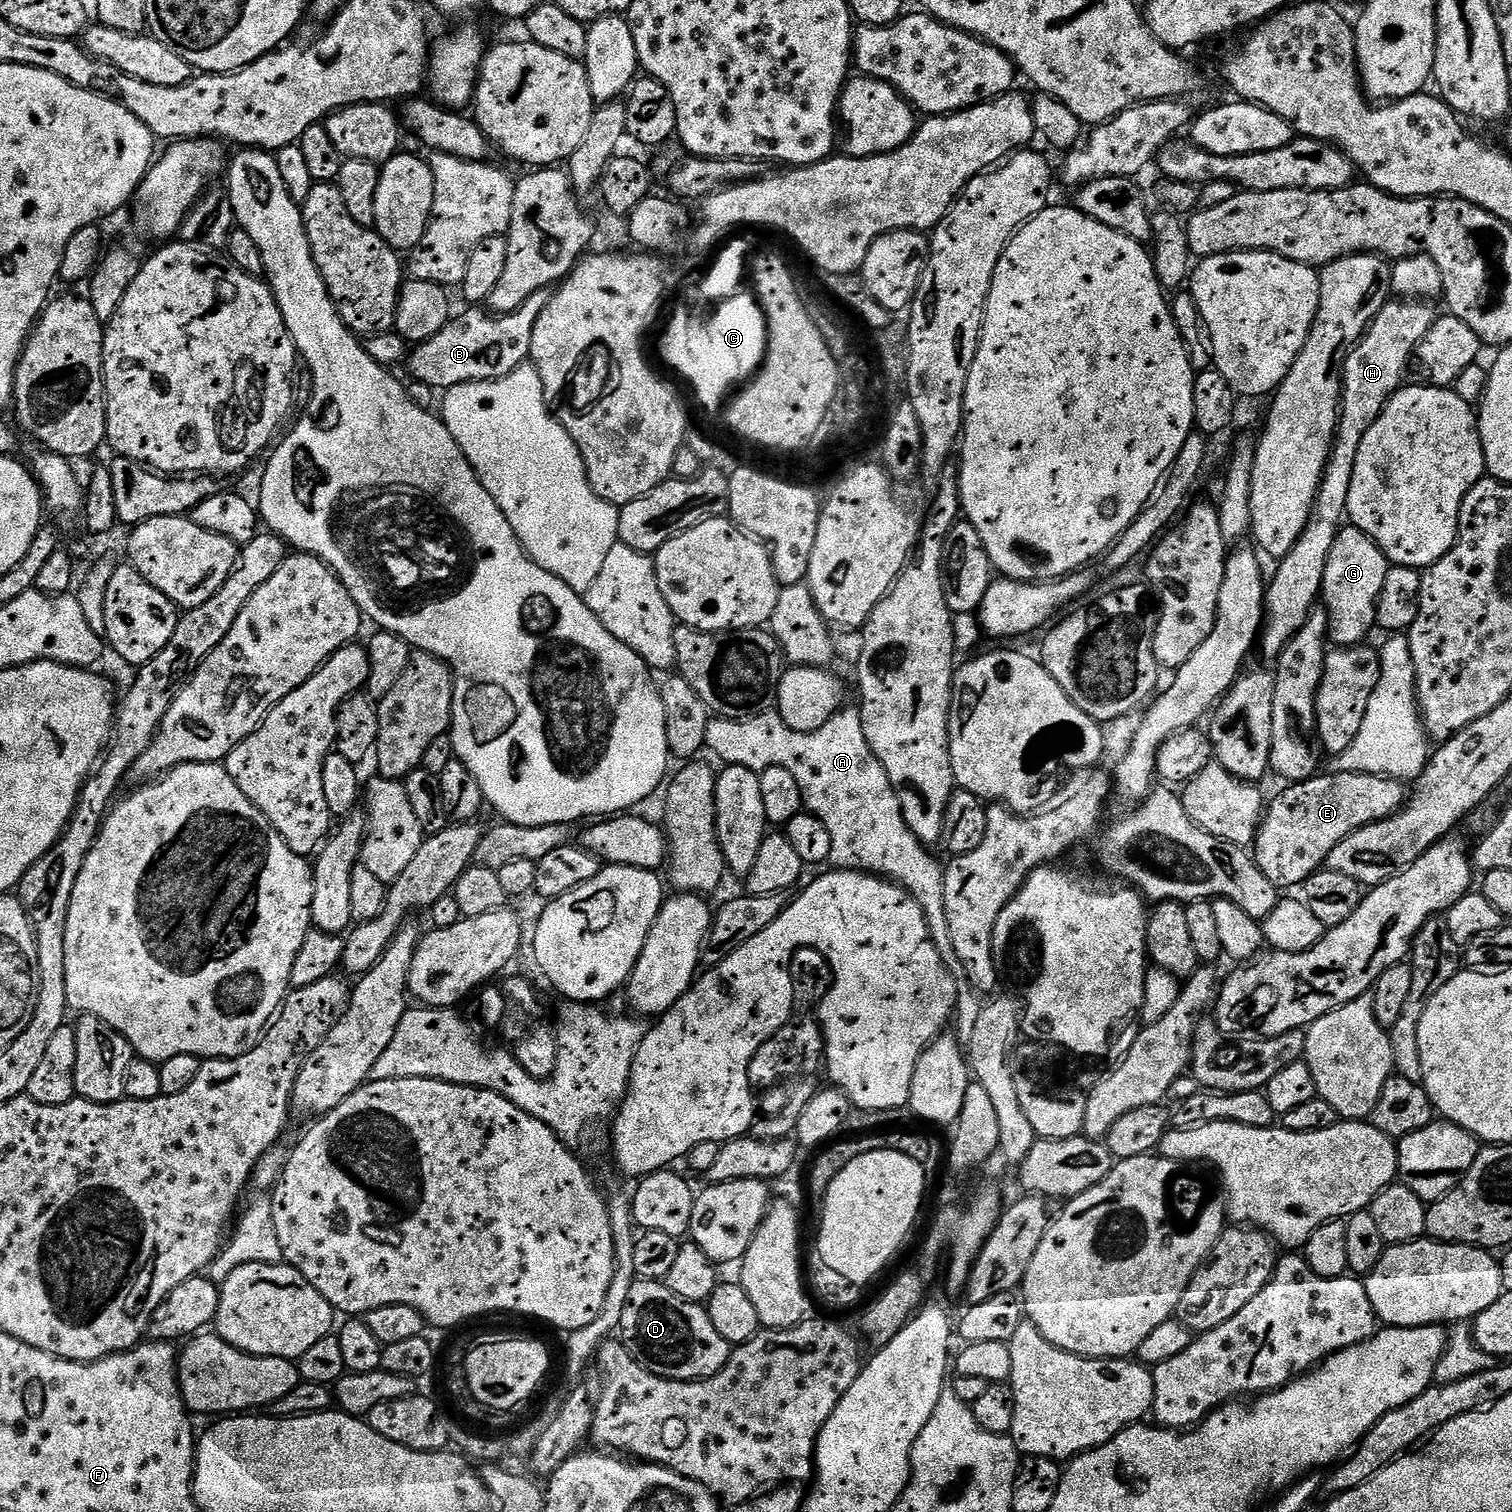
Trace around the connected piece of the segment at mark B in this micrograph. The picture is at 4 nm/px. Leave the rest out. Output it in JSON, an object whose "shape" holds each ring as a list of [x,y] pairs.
{"shape":[[[547,291],[530,294],[518,310],[507,314],[493,314],[483,307],[472,306],[461,316],[460,313],[453,315],[434,338],[423,340],[411,349],[406,361],[407,367],[412,367],[411,379],[433,390],[447,390],[475,380],[506,378],[506,374],[531,357],[534,326],[542,310],[546,310],[548,297]]]}

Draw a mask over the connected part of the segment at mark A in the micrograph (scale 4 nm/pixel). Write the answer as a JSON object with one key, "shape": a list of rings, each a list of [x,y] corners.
{"shape":[[[845,706],[839,712],[833,714],[830,722],[826,722],[826,726],[822,726],[813,732],[799,732],[798,730],[790,730],[790,726],[786,726],[786,722],[782,722],[780,713],[775,710],[759,712],[757,716],[750,718],[742,718],[741,720],[725,720],[723,718],[712,718],[708,721],[708,729],[706,730],[706,748],[710,753],[713,752],[718,759],[724,760],[725,765],[733,764],[734,766],[746,766],[755,772],[765,772],[770,766],[782,766],[782,770],[790,770],[790,774],[794,774],[794,779],[798,781],[798,786],[802,786],[802,798],[804,799],[804,807],[809,812],[813,812],[818,819],[826,826],[826,830],[830,830],[830,858],[828,864],[836,870],[847,870],[849,872],[866,872],[874,876],[882,876],[885,880],[892,881],[893,884],[899,884],[900,887],[906,889],[918,903],[924,908],[926,914],[926,922],[928,929],[932,935],[934,946],[938,946],[938,954],[942,958],[942,962],[946,966],[948,975],[954,978],[957,989],[964,990],[969,987],[968,975],[966,974],[966,966],[962,966],[962,958],[958,958],[958,950],[954,950],[954,942],[950,939],[950,922],[946,918],[946,886],[944,885],[944,869],[943,863],[939,864],[934,857],[931,856],[929,845],[923,844],[920,839],[906,826],[904,815],[902,814],[902,806],[898,802],[898,794],[894,790],[894,786],[890,782],[890,778],[886,774],[886,770],[882,766],[882,762],[878,762],[878,758],[874,754],[874,750],[870,750],[870,742],[866,742],[866,730],[862,730],[862,718],[860,717],[859,707]]]}

